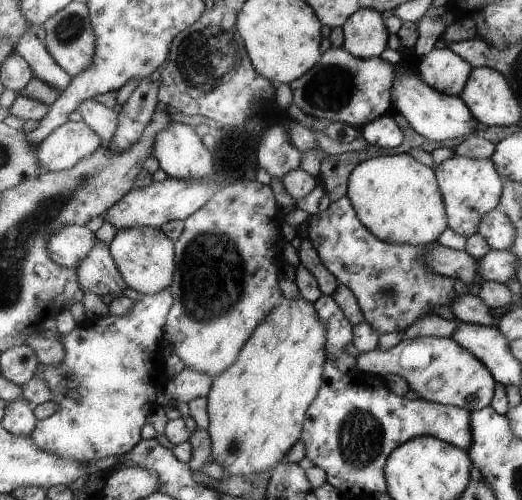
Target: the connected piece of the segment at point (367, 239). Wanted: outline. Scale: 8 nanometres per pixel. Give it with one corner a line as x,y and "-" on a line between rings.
349,196
332,202
324,211
308,217
308,240
319,251
324,265
347,285
358,298
365,320
380,333
406,331
418,318
433,313
430,307
447,305
454,297
454,278
431,272
422,261
426,246
412,244
393,244
378,239
359,218
358,212

